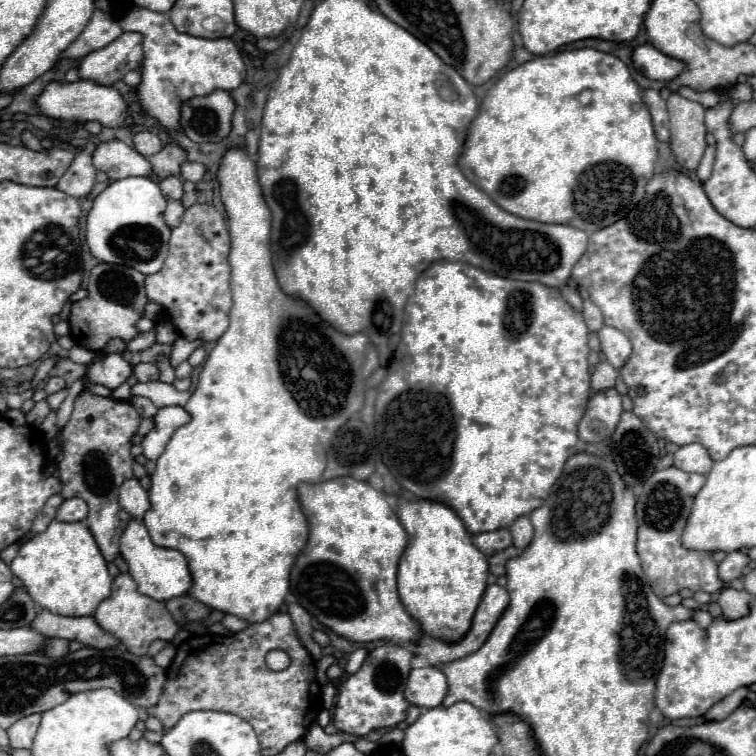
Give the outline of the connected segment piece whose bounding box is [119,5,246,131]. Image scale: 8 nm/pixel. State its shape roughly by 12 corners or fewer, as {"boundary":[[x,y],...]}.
{"boundary":[[132,5],[142,33],[142,111],[168,129],[182,101],[232,91],[246,75],[232,39],[178,33]]}

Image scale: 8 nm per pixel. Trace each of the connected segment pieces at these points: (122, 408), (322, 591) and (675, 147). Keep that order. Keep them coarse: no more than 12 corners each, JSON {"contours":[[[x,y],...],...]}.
{"contours":[[[82,391],[64,427],[62,497],[88,503],[106,561],[130,515],[130,401]],[[300,483],[290,591],[350,641],[420,639],[384,491]],[[672,93],[670,147],[694,171],[706,149],[704,107]]]}

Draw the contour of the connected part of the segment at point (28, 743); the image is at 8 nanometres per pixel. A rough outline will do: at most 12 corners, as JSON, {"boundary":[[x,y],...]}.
{"boundary":[[28,715],[8,727],[12,749],[30,749],[40,715]]}

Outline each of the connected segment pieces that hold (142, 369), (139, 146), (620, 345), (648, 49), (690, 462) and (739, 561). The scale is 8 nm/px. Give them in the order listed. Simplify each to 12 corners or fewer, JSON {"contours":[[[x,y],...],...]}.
{"contours":[[[138,363],[134,375],[138,381],[156,381],[158,367],[154,363]],[[140,131],[134,135],[134,149],[150,157],[162,149],[156,133]],[[604,325],[596,335],[602,353],[620,369],[632,349],[622,331]],[[652,45],[634,49],[634,67],[654,81],[674,81],[684,63]],[[698,443],[674,453],[674,467],[706,475],[714,461]],[[728,553],[718,567],[720,579],[734,581],[744,573],[750,557]]]}

